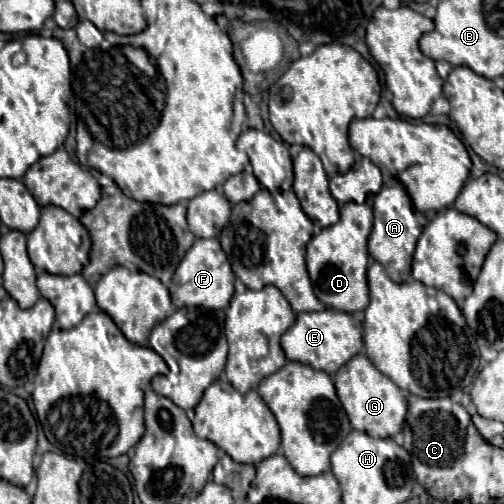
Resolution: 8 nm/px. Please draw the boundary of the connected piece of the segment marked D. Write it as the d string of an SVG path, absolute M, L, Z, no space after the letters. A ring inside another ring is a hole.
M346 202L340 208L340 220L328 228L322 228L320 234L312 236L312 240L308 242L306 266L312 278L314 292L326 306L342 312L356 312L366 308L368 304L366 242L370 230L372 230L372 208L366 203Z

